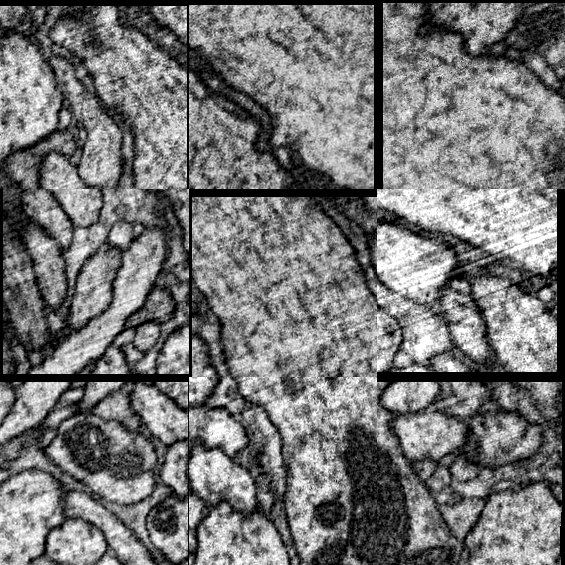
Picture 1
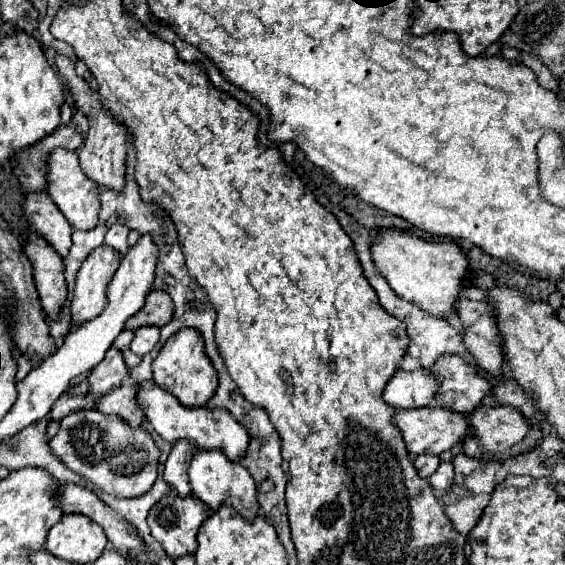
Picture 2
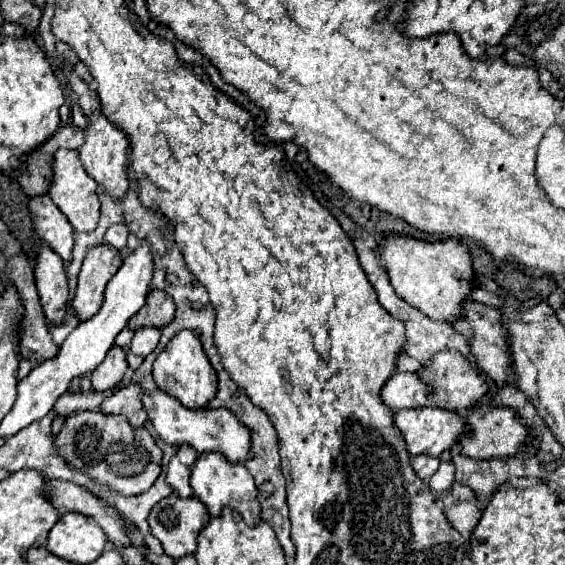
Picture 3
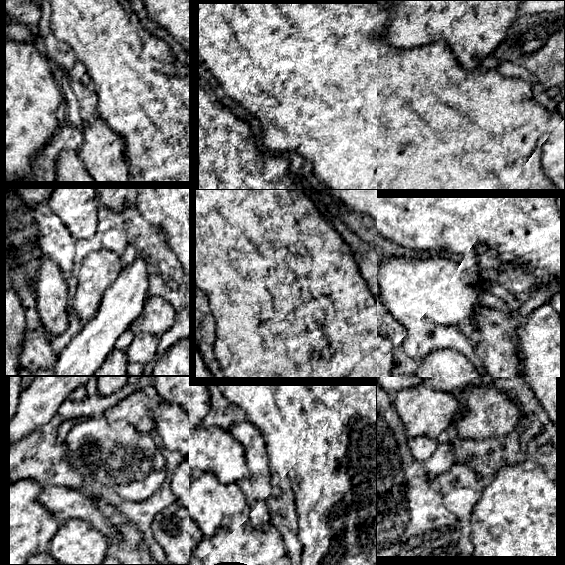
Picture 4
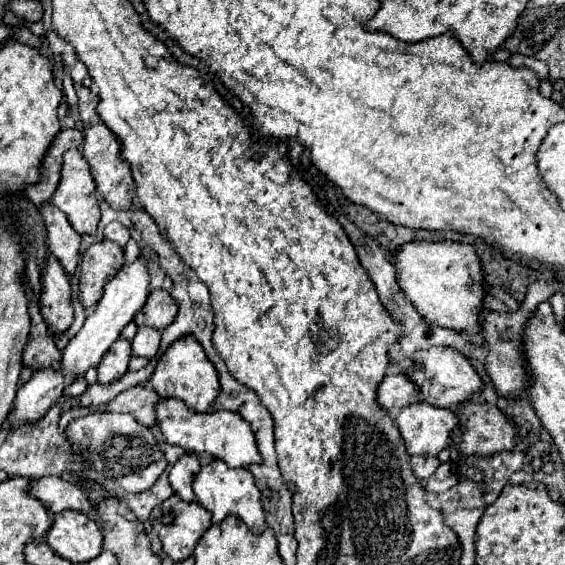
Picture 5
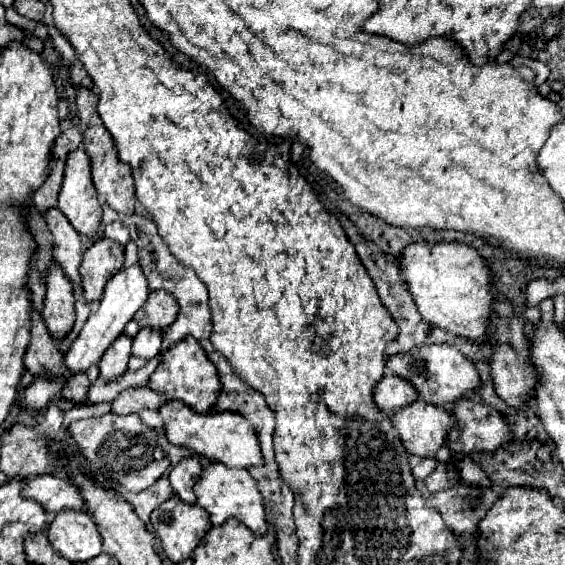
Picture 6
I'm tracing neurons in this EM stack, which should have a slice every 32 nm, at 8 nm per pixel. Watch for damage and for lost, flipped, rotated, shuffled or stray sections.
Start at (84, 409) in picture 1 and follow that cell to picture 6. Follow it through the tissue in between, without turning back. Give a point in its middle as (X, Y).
(114, 364)

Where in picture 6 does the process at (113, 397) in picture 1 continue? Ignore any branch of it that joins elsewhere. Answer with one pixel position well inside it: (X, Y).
(142, 401)

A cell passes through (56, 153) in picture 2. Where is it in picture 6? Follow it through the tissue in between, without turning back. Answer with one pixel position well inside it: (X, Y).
(78, 198)

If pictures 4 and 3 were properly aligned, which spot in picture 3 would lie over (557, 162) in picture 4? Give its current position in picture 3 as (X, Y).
(551, 169)

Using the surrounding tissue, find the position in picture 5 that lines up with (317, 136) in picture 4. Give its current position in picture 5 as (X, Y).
(314, 125)

